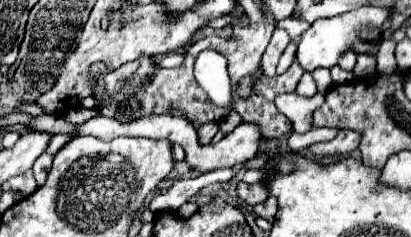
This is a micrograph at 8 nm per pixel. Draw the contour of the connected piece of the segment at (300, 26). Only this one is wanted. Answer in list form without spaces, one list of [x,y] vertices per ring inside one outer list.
[[[291,17],[277,21],[276,23],[276,27],[285,29],[289,33],[292,40],[302,35],[302,33],[306,31],[310,25],[310,23],[304,20],[293,19]]]

